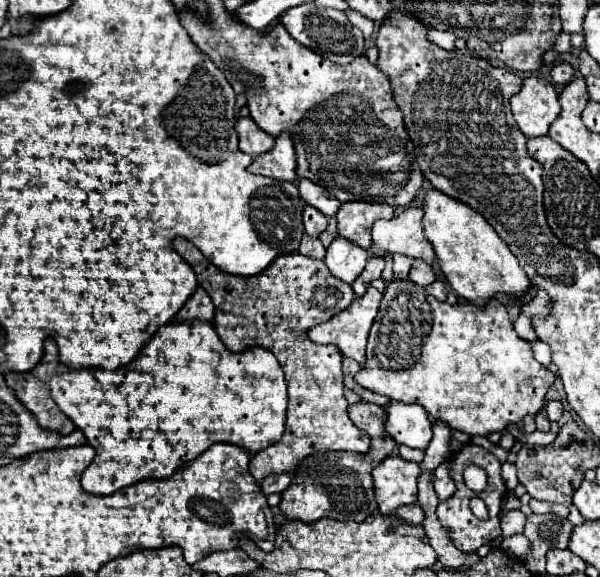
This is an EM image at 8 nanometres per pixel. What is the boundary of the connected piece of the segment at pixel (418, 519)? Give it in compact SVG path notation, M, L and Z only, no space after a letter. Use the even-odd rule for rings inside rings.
M413 503L413 505L403 505L401 509L397 509L397 513L393 513L395 517L401 517L403 521L407 523L413 523L413 525L421 525L423 519L425 519L425 513L421 509L419 503Z

